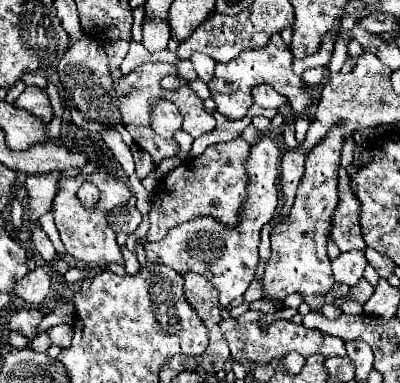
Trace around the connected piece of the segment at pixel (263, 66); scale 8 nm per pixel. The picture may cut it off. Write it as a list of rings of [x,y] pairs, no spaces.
[[[273,34],[273,38],[269,38],[267,46],[263,46],[261,50],[245,50],[231,62],[217,64],[215,78],[211,78],[211,82],[209,82],[211,98],[215,100],[217,110],[229,120],[239,120],[253,105],[251,90],[259,84],[271,84],[277,92],[281,92],[289,98],[289,104],[297,116],[303,112],[307,114],[307,110],[313,106],[313,100],[309,96],[307,86],[301,82],[299,76],[295,76],[295,72],[291,68],[291,60],[293,60],[293,56],[289,56],[289,46],[283,42],[281,34]]]

